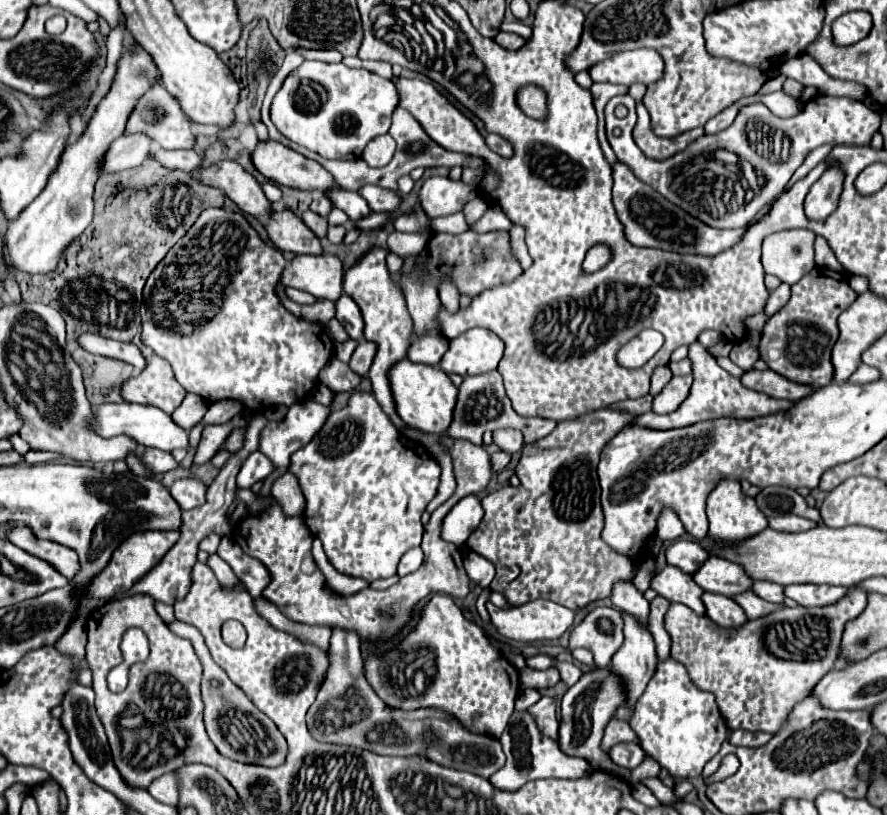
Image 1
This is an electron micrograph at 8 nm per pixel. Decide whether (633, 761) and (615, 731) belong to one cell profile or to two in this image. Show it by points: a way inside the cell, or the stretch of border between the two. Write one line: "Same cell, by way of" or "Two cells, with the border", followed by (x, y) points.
Two cells, with the border (608, 754), (610, 753), (611, 747), (617, 746), (621, 743), (636, 743), (640, 745)

